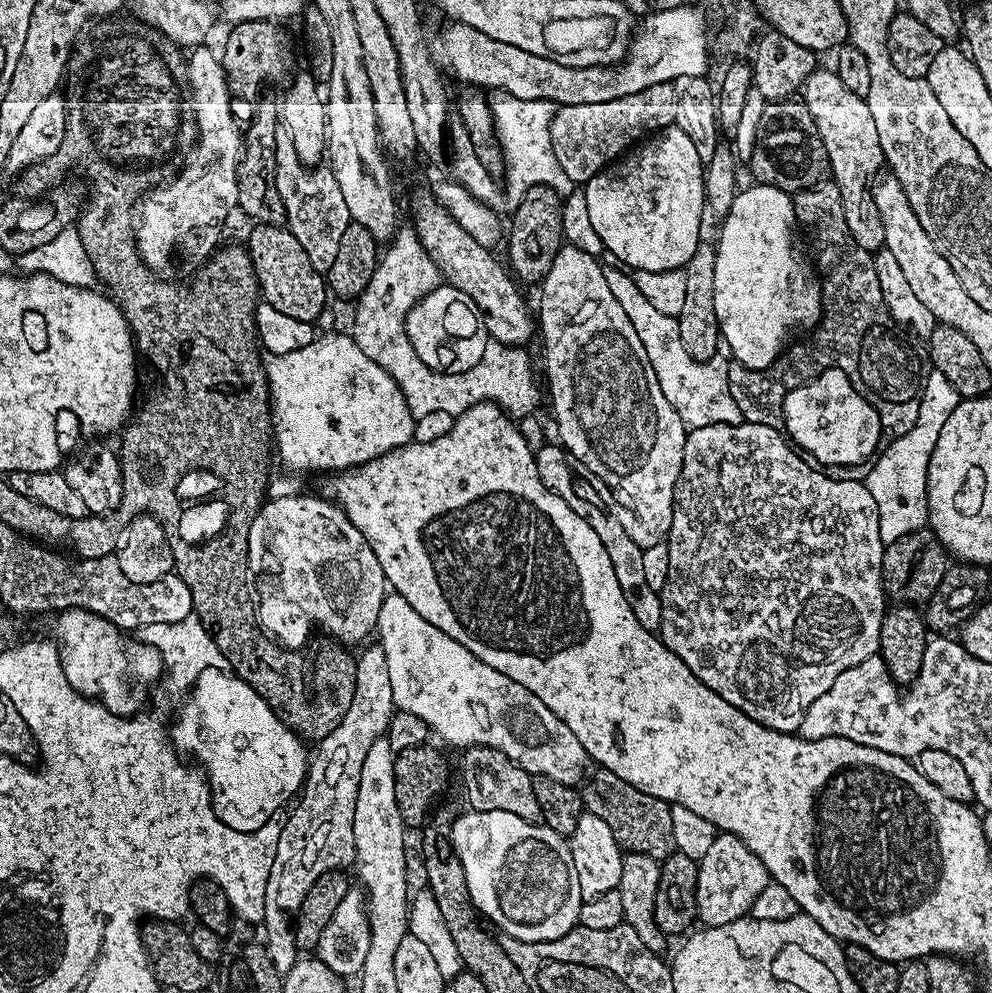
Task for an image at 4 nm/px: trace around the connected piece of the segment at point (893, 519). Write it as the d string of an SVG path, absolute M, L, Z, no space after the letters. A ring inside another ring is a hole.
M935 370L929 373L924 376L924 393L920 396L918 422L914 422L914 426L910 426L906 434L895 437L891 441L893 444L875 457L876 465L866 477L870 495L878 506L880 537L885 545L898 542L898 538L927 525L930 454L934 454L934 446L938 446L938 434L942 434L942 426L946 426L946 418L954 414L962 399L958 390L950 386L946 374Z

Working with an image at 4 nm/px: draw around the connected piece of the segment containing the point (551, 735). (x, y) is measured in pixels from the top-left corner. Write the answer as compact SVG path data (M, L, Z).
M395 594L385 595L375 631L378 636L380 632L378 646L386 654L392 703L399 711L418 714L418 718L422 718L422 722L426 722L435 735L437 732L446 743L457 744L460 750L477 746L498 750L533 777L549 776L554 778L554 782L573 786L585 779L584 763L589 763L590 757L582 742L574 738L568 723L561 720L535 692L514 682L511 675L502 674L496 666L486 666L486 662L470 654L462 642L454 642L450 634L442 634L438 626L430 626L430 622L422 618L422 614L418 614L418 610L414 610L406 598Z

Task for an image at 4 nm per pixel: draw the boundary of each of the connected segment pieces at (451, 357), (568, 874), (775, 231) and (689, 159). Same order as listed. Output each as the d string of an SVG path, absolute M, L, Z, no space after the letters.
M446 282L433 288L408 311L406 334L414 350L418 350L418 358L422 358L422 362L426 362L426 366L430 366L430 370L435 372L468 372L480 361L482 350L486 350L486 346L490 343L488 330L481 313L476 311L470 298L462 294L462 290L451 288Z
M494 806L480 811L484 812L457 815L450 825L452 848L466 874L468 899L477 913L489 925L497 924L503 935L513 936L522 942L550 942L577 927L582 897L567 839L550 830L543 822L523 820L518 818L518 814L510 814Z
M753 183L751 187L745 192L744 189L737 191L730 210L722 218L724 229L720 232L720 241L716 240L714 244L714 313L717 315L719 335L732 351L731 359L748 368L768 369L779 361L776 359L779 358L784 343L795 332L800 332L803 328L815 329L820 323L820 296L816 296L816 283L820 277L796 241L798 225L792 196L765 184Z
M675 126L664 128L659 134L653 134L643 141L639 146L633 147L623 158L617 159L608 165L603 172L599 172L594 178L590 178L588 183L583 185L586 194L586 207L590 210L590 226L594 226L594 234L597 241L628 270L648 270L648 271L674 271L683 269L690 261L691 255L694 254L695 248L702 241L700 235L700 223L706 217L706 201L704 198L704 174L706 168L701 164L698 158L698 149L694 146L694 142L690 142L690 134L686 134L681 128Z

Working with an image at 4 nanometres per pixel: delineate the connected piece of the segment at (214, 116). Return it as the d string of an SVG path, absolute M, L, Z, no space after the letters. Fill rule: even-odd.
M200 46L191 53L192 56L188 60L188 84L192 87L192 108L196 111L196 132L200 137L196 140L196 149L192 152L192 157L188 160L188 165L179 169L179 176L170 184L167 188L160 188L155 192L144 194L141 202L139 203L138 213L136 216L135 236L136 244L138 246L138 252L141 259L147 266L147 268L161 276L169 275L168 273L172 268L172 254L173 252L181 252L184 256L193 256L198 262L204 262L216 252L218 248L218 242L216 239L220 236L220 228L222 224L228 220L228 215L233 211L237 211L238 200L238 170L239 164L242 161L242 128L236 125L236 120L232 117L232 103L234 103L234 97L231 92L228 91L228 79L224 76L224 67L220 64L220 57L214 51L211 52L208 46Z

